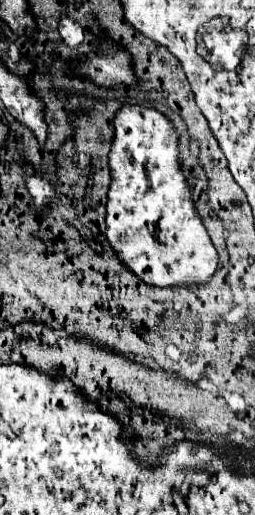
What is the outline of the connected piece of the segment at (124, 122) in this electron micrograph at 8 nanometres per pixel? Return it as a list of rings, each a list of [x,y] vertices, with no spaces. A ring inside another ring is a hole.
[[[124,104],[116,116],[114,116],[114,138],[112,138],[112,146],[110,146],[110,154],[108,154],[108,164],[110,164],[110,190],[108,190],[108,202],[106,202],[106,238],[110,242],[110,246],[114,248],[116,256],[120,258],[120,262],[142,282],[150,284],[150,286],[160,286],[160,288],[178,288],[178,286],[190,286],[190,284],[206,284],[212,280],[216,268],[218,268],[218,252],[208,236],[208,230],[194,206],[194,198],[190,192],[190,186],[186,184],[186,176],[182,172],[182,162],[180,162],[180,150],[178,150],[178,130],[174,128],[174,124],[156,108],[146,108],[146,106],[138,106],[138,104]]]

